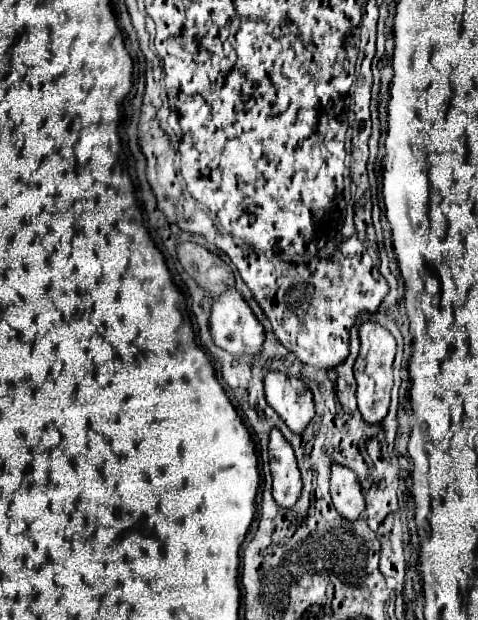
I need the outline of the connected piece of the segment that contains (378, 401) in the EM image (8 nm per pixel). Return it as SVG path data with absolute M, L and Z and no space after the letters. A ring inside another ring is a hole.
M364 322L358 330L360 352L354 362L354 376L358 382L358 408L368 424L380 422L388 414L390 390L392 390L392 362L396 354L394 336L378 322Z

